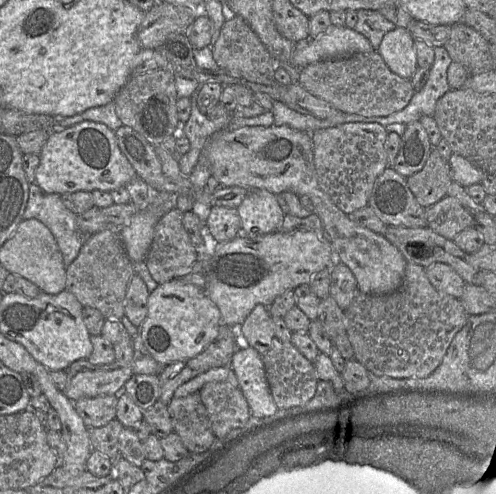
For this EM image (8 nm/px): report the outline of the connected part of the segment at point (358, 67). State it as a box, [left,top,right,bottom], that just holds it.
[298,50,415,117]

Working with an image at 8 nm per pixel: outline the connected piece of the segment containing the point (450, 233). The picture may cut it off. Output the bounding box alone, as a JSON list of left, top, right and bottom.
[425,195,474,241]

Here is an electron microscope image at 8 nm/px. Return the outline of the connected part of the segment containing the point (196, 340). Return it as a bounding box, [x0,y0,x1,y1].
[138,278,221,367]

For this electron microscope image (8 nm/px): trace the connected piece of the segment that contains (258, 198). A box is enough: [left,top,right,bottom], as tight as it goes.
[236,189,282,237]

